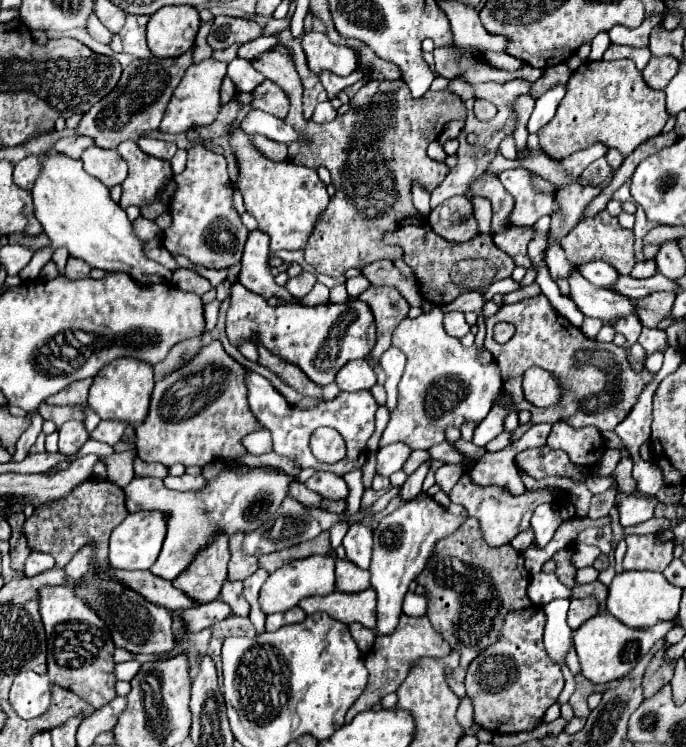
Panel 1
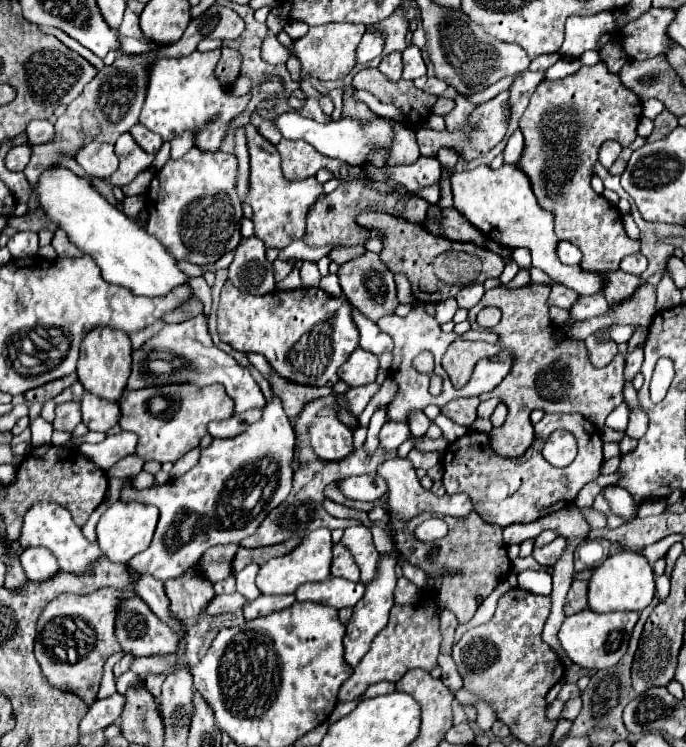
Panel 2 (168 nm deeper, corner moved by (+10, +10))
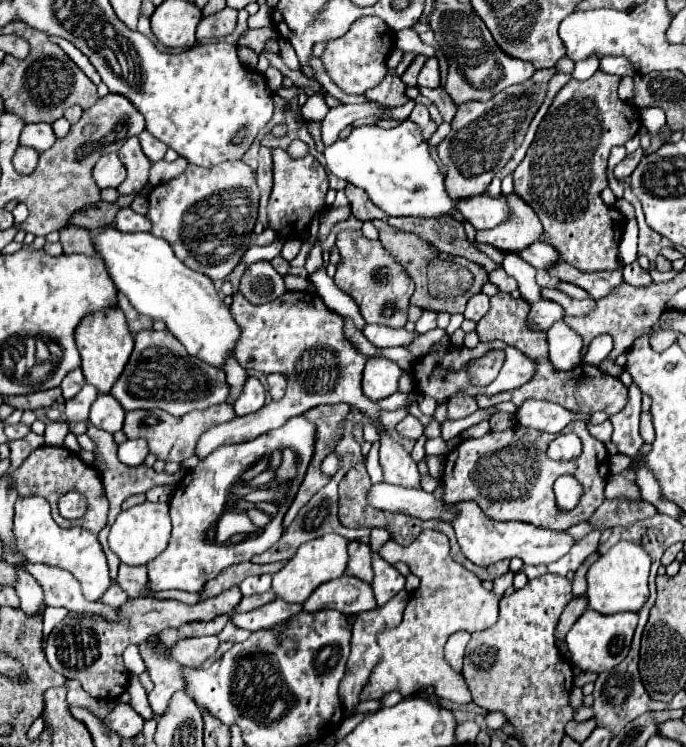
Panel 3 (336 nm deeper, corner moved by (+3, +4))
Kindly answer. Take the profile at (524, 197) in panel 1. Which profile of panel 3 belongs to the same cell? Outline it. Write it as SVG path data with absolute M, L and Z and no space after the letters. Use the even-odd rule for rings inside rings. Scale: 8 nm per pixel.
M507 196L513 218L493 230L479 230L477 242L491 244L503 252L519 252L533 242L539 242L543 228L537 214L517 196Z

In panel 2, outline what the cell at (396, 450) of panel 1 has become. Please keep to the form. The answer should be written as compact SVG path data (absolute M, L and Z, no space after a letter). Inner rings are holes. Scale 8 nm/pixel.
M386 422L380 430L380 446L390 452L410 438L410 430L404 422Z

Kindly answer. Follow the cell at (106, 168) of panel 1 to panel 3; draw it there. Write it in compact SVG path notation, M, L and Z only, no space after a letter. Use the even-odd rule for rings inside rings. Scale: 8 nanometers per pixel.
M105 154L99 158L99 162L93 168L93 180L95 184L103 188L117 188L125 180L125 166L121 164L117 154Z

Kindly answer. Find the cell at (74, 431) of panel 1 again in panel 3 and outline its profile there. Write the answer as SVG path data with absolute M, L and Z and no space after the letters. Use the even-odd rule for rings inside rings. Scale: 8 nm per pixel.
M85 384L71 400L65 402L65 416L69 422L85 422L89 416L89 408L97 398L97 388Z

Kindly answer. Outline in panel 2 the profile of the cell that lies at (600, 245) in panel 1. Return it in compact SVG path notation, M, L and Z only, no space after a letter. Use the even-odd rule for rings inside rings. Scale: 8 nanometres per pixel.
M598 62L594 66L582 66L576 74L570 74L566 78L554 82L544 80L532 94L528 108L520 118L520 130L524 134L526 146L518 166L526 170L540 206L554 212L558 240L568 240L582 250L584 258L580 266L584 270L618 270L618 266L610 264L620 264L624 256L640 252L640 242L632 240L626 234L620 212L610 202L606 202L604 196L596 194L590 186L592 168L594 162L598 160L598 148L602 146L602 142L616 140L624 146L634 142L640 116L642 116L640 98L632 90L626 90L626 86L622 86L620 74L612 74L604 62Z

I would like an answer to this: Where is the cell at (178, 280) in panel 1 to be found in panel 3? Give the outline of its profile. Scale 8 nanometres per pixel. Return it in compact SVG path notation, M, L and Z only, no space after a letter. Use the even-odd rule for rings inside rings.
M229 358L227 364L225 364L225 374L227 374L227 384L229 384L229 398L227 398L227 404L235 404L235 398L237 394L241 392L241 388L245 386L245 380L247 380L247 372L237 364L235 358Z

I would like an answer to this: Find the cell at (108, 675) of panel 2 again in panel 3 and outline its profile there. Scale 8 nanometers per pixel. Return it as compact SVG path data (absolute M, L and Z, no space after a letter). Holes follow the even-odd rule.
M135 644L127 646L127 650L123 652L123 662L125 662L127 670L129 670L131 674L135 674L135 676L139 676L139 674L145 672L145 664L143 664L141 654L139 654L139 650L137 650Z

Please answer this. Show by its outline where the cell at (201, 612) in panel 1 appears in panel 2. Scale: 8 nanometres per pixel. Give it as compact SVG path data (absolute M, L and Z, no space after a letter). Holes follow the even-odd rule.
M234 592L234 594L220 594L220 596L210 600L210 606L206 606L204 612L214 616L214 614L224 614L224 612L234 612L234 610L242 608L244 604L246 604L246 600L238 592Z

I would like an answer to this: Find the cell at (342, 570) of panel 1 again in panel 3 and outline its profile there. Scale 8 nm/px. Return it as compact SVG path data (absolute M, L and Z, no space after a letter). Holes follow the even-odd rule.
M349 542L349 566L347 574L355 576L363 582L373 580L373 568L371 568L371 548L365 542Z

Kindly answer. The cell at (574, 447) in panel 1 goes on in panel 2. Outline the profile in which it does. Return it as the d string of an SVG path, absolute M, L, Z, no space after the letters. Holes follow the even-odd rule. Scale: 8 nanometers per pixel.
M546 414L536 426L536 440L522 458L504 460L494 454L488 444L488 436L482 432L468 432L466 436L452 442L442 456L444 466L444 488L448 494L464 492L472 498L474 510L484 522L496 526L510 526L514 522L534 522L546 514L560 510L574 502L580 488L600 476L602 466L602 438L600 430L580 414ZM554 430L566 430L574 434L578 442L578 456L566 468L554 468L544 456L542 448Z

